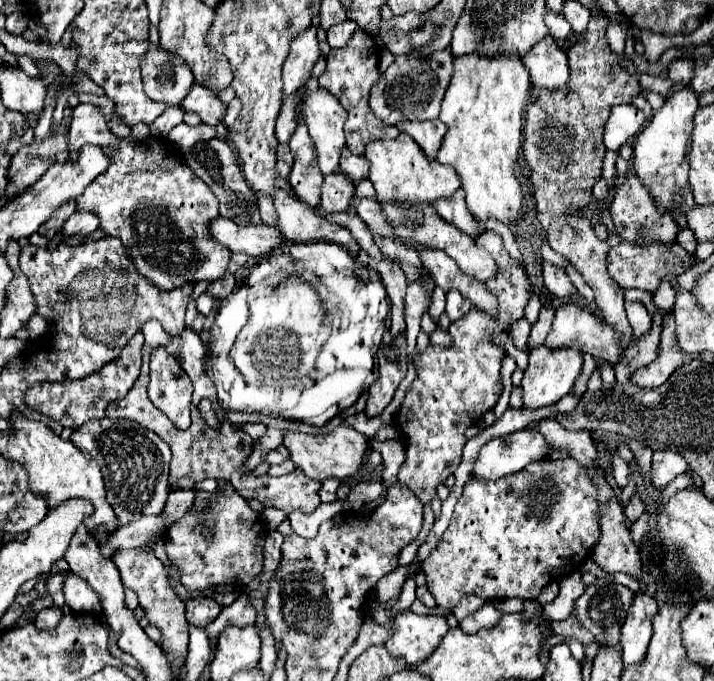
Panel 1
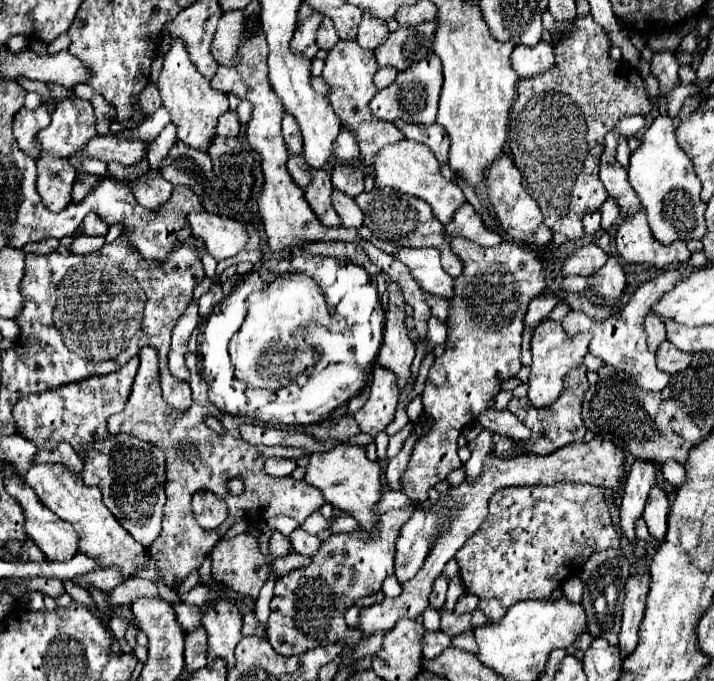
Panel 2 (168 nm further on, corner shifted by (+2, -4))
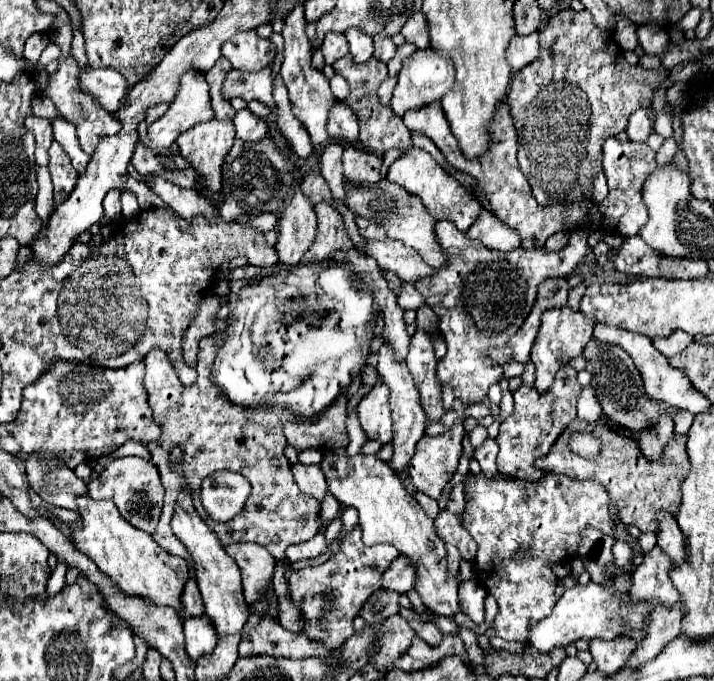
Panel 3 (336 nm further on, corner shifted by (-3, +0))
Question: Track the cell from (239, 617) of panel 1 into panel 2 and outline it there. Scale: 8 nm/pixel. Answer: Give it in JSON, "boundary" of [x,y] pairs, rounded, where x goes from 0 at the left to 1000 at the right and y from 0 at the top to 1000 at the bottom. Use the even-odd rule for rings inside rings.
{"boundary":[[[343,900],[343,932],[368,932],[371,935],[371,924],[368,918],[357,909],[357,900]]]}

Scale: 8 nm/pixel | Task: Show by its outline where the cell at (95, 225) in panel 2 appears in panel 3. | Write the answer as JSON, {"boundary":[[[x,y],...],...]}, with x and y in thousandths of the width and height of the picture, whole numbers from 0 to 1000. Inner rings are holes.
{"boundary":[[[165,278],[162,280],[151,280],[151,286],[146,292],[146,316],[151,322],[160,322],[160,319],[168,316],[168,286],[171,283]]]}

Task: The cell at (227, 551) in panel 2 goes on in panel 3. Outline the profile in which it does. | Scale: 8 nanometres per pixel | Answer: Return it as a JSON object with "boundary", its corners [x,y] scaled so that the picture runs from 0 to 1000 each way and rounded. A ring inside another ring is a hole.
{"boundary":[[[328,797],[317,803],[317,812],[333,827],[339,838],[339,862],[342,862],[342,877],[353,888],[361,883],[361,871],[375,868],[378,850],[384,841],[384,818],[367,800],[356,797]]]}

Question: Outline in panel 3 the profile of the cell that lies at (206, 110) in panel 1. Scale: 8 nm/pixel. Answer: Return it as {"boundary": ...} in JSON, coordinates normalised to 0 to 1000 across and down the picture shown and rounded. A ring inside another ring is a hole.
{"boundary":[[[339,160],[328,172],[331,201],[339,207],[367,207],[375,201],[375,178],[353,169],[347,160]]]}

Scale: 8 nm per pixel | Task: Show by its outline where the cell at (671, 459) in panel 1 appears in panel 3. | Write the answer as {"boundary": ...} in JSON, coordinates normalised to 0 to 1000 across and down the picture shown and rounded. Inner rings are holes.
{"boundary":[[[924,753],[922,756],[922,803],[927,803],[933,809],[936,818],[941,818],[944,827],[955,830],[955,824],[961,824],[961,812],[958,812],[958,789],[955,780],[947,768],[944,759],[938,759],[936,753]]]}

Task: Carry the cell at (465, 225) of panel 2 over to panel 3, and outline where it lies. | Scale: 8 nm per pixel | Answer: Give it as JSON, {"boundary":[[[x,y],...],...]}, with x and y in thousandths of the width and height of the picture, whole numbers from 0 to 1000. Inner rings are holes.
{"boundary":[[[675,310],[669,325],[658,333],[653,345],[658,351],[669,351],[683,366],[697,366],[706,372],[728,363],[725,342],[703,327],[697,319],[692,319],[686,310]]]}

